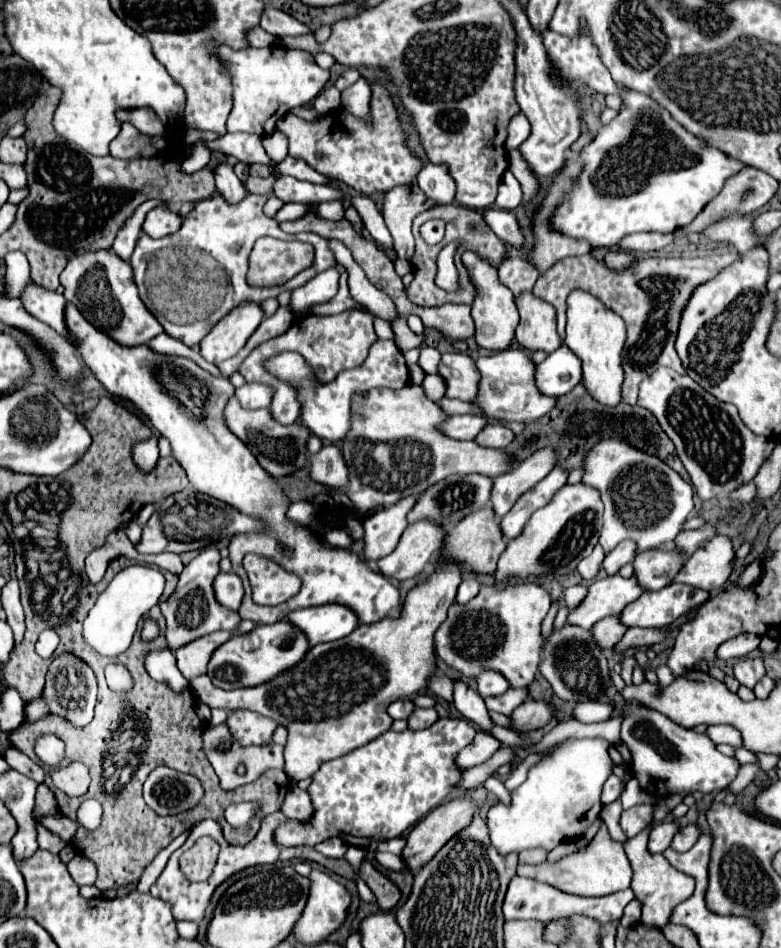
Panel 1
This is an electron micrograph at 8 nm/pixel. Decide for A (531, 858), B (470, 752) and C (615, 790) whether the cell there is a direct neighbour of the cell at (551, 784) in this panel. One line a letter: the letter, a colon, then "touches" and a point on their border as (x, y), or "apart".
A: touches (533, 848)
B: apart
C: touches (602, 788)

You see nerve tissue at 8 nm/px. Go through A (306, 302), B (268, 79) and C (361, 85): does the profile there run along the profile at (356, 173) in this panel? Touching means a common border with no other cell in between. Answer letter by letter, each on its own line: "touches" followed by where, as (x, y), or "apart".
A: apart
B: touches (279, 118)
C: touches (369, 108)

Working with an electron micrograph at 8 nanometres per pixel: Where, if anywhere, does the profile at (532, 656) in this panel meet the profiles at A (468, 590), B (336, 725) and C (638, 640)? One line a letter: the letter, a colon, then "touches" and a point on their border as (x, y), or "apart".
A: touches (470, 600)
B: touches (438, 628)
C: apart

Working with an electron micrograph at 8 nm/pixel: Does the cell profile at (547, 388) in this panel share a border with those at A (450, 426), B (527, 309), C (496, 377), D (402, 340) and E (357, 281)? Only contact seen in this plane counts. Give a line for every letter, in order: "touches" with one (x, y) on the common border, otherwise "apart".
A: apart
B: touches (555, 349)
C: touches (537, 387)
D: apart
E: apart

